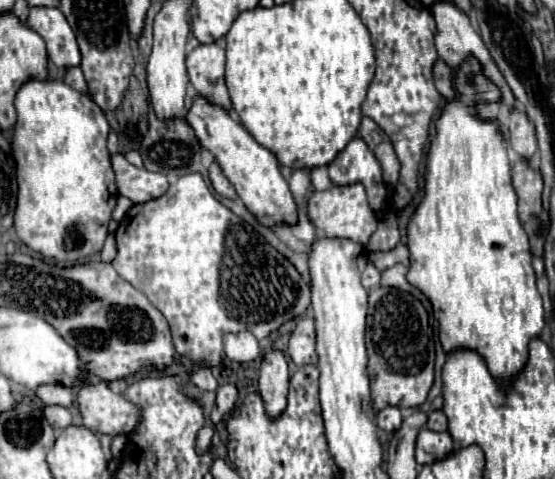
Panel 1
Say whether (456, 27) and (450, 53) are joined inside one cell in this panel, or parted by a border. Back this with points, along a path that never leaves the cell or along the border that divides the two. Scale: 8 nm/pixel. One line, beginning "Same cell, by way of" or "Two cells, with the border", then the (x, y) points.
Same cell, by way of (466, 36), (462, 51), (453, 56)

